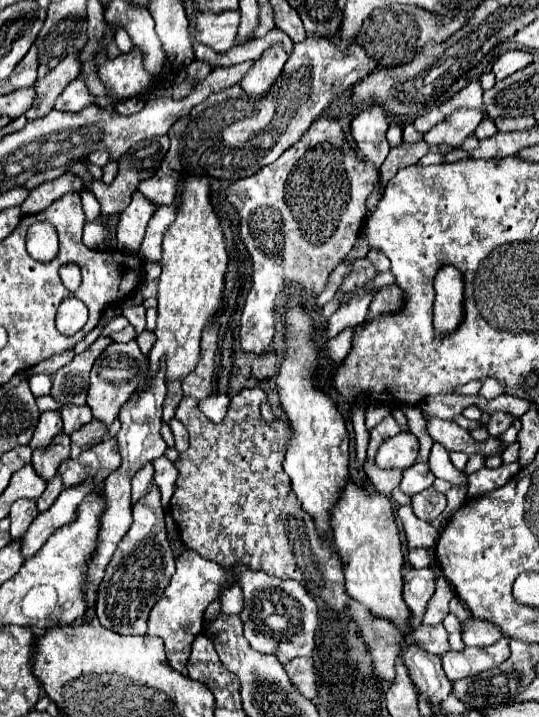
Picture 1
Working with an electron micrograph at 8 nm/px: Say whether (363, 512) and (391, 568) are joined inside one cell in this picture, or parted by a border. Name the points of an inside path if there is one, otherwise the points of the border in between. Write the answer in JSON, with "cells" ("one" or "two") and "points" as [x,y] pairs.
{"cells":"one","points":[[381,541]]}

